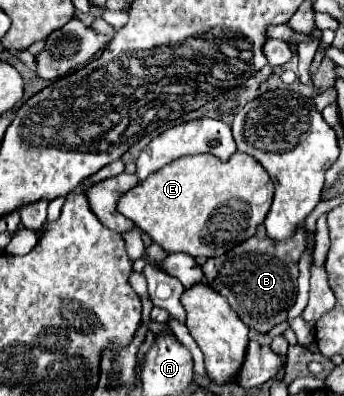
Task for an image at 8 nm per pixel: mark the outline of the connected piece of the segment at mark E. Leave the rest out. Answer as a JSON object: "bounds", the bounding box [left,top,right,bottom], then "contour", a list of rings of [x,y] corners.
{"bounds":[117,153,273,257],"contour":[[[235,153],[229,161],[219,161],[213,155],[193,155],[181,157],[173,163],[165,165],[161,171],[155,171],[145,181],[139,181],[137,187],[123,193],[117,201],[117,211],[131,219],[143,233],[147,233],[153,243],[157,243],[163,251],[173,253],[181,251],[191,257],[219,257],[233,249],[235,245],[247,241],[255,235],[257,225],[261,225],[267,217],[273,199],[273,181],[267,171],[245,153]]]}

